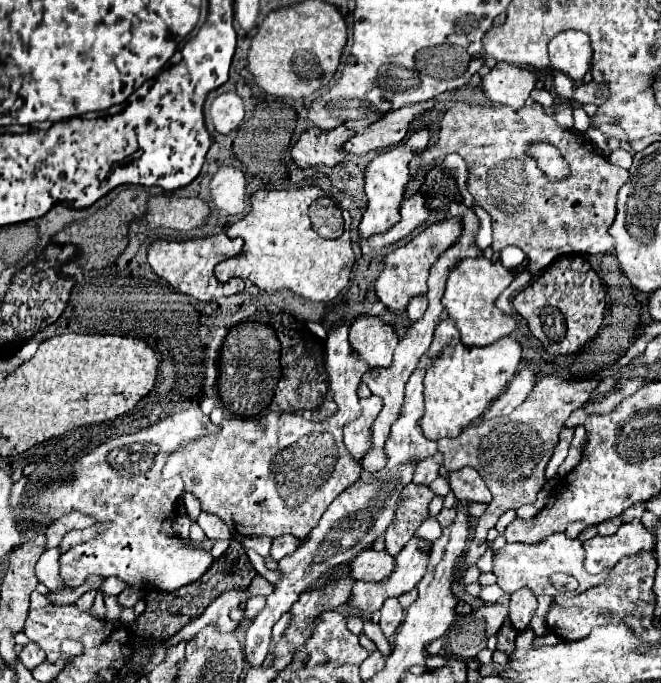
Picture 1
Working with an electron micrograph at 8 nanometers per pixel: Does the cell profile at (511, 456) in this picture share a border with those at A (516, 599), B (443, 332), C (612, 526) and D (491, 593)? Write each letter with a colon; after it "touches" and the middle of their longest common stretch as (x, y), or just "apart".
A: apart
B: touches (461, 431)
C: apart
D: apart

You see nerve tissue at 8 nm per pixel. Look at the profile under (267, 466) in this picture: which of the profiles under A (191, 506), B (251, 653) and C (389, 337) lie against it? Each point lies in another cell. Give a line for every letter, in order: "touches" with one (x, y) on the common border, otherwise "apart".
A: touches (195, 498)
B: touches (330, 504)
C: touches (350, 349)

